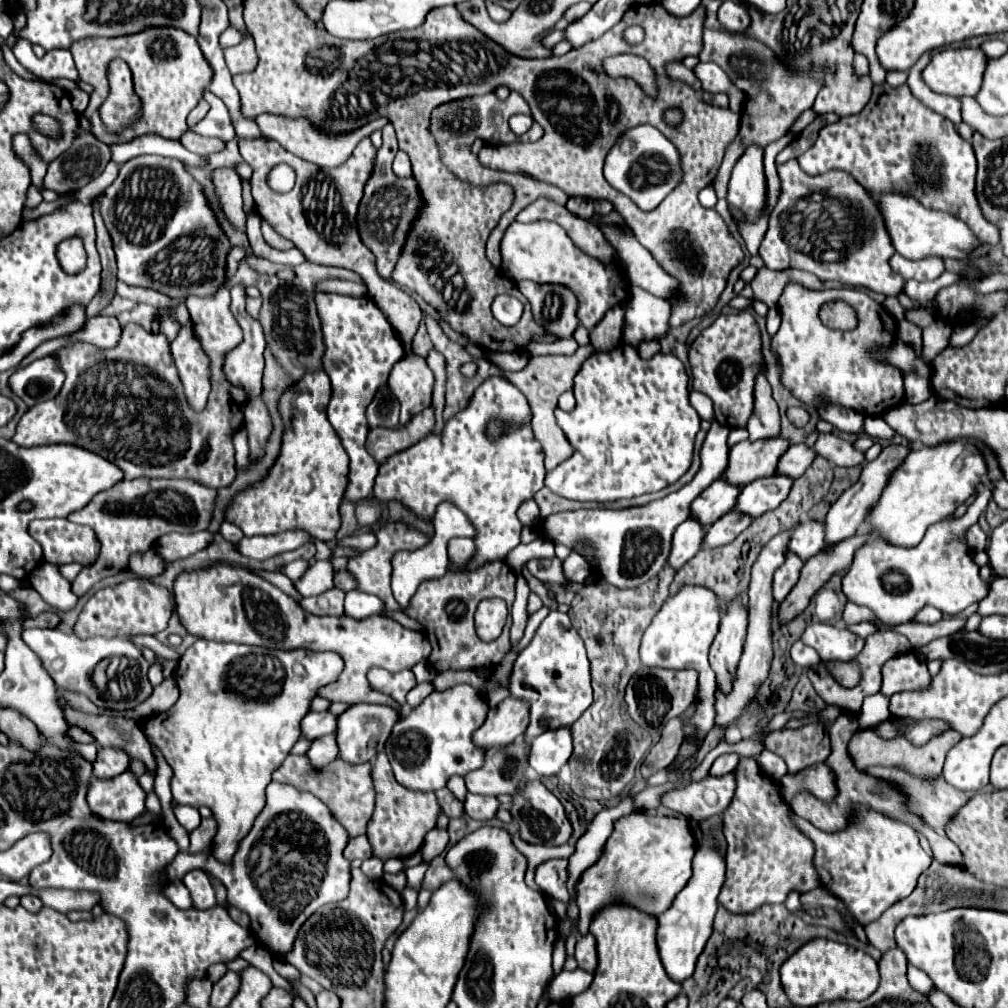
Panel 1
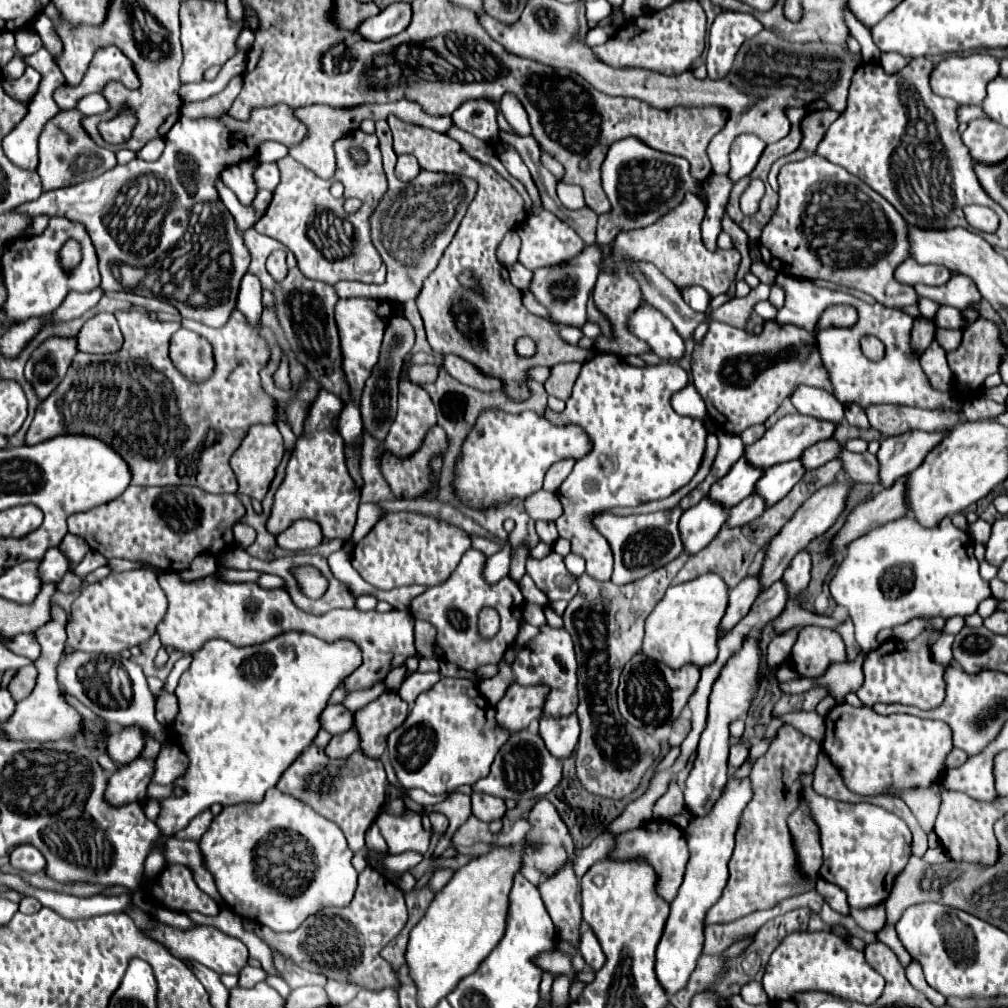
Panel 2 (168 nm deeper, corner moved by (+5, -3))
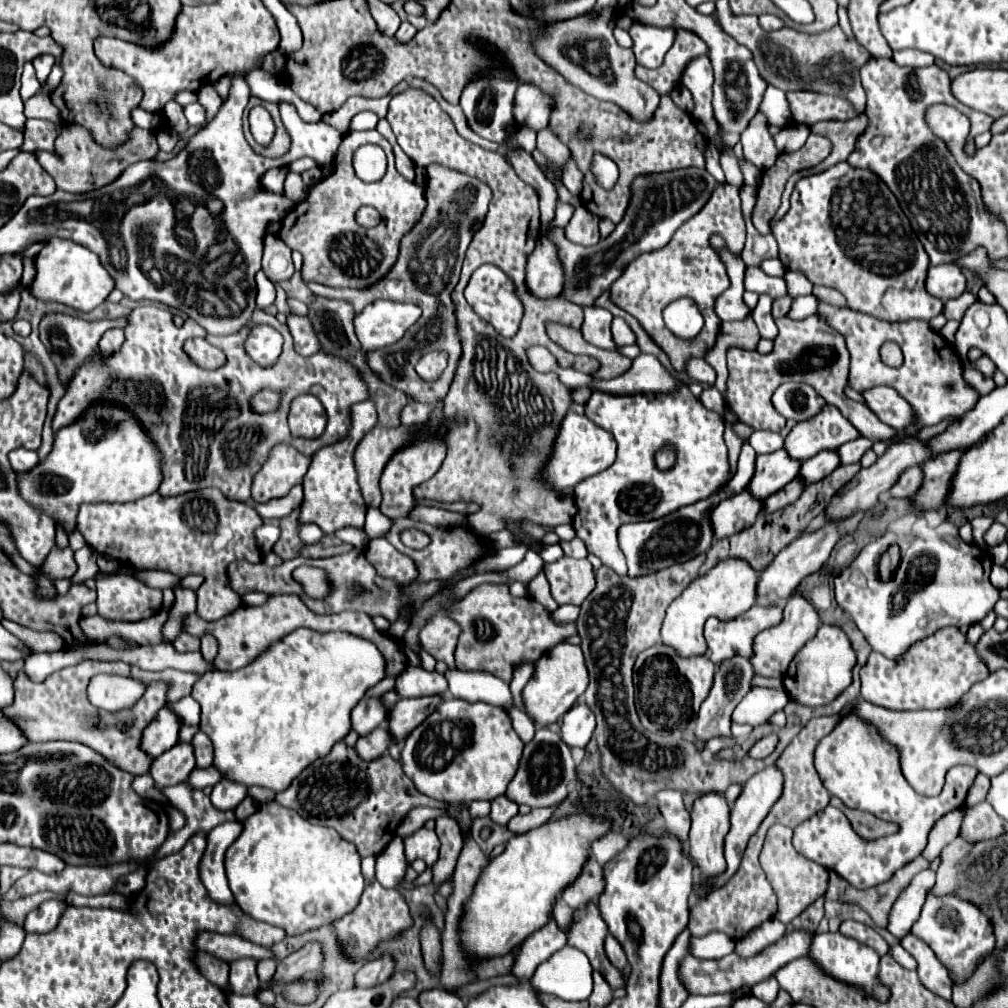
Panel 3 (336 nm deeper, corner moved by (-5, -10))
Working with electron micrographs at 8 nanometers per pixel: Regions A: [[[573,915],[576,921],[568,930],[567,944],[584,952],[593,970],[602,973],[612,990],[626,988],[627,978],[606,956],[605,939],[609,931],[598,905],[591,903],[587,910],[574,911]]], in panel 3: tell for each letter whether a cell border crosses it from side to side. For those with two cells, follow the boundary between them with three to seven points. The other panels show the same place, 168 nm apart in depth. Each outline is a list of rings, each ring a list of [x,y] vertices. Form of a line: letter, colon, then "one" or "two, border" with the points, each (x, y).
A: one

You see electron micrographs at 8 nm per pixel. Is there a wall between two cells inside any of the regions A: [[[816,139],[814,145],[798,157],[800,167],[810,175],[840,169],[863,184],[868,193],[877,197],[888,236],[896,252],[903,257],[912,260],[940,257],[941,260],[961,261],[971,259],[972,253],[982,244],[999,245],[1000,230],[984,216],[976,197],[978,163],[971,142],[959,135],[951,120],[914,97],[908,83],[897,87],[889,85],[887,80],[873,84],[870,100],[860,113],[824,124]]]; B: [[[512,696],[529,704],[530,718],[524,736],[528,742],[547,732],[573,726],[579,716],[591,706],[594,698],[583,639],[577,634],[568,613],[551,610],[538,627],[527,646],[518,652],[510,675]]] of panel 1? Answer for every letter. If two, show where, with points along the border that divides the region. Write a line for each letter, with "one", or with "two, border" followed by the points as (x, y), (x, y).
A: two, border (877, 197), (881, 193), (893, 191), (908, 193), (927, 208), (957, 216), (982, 243)
B: one

